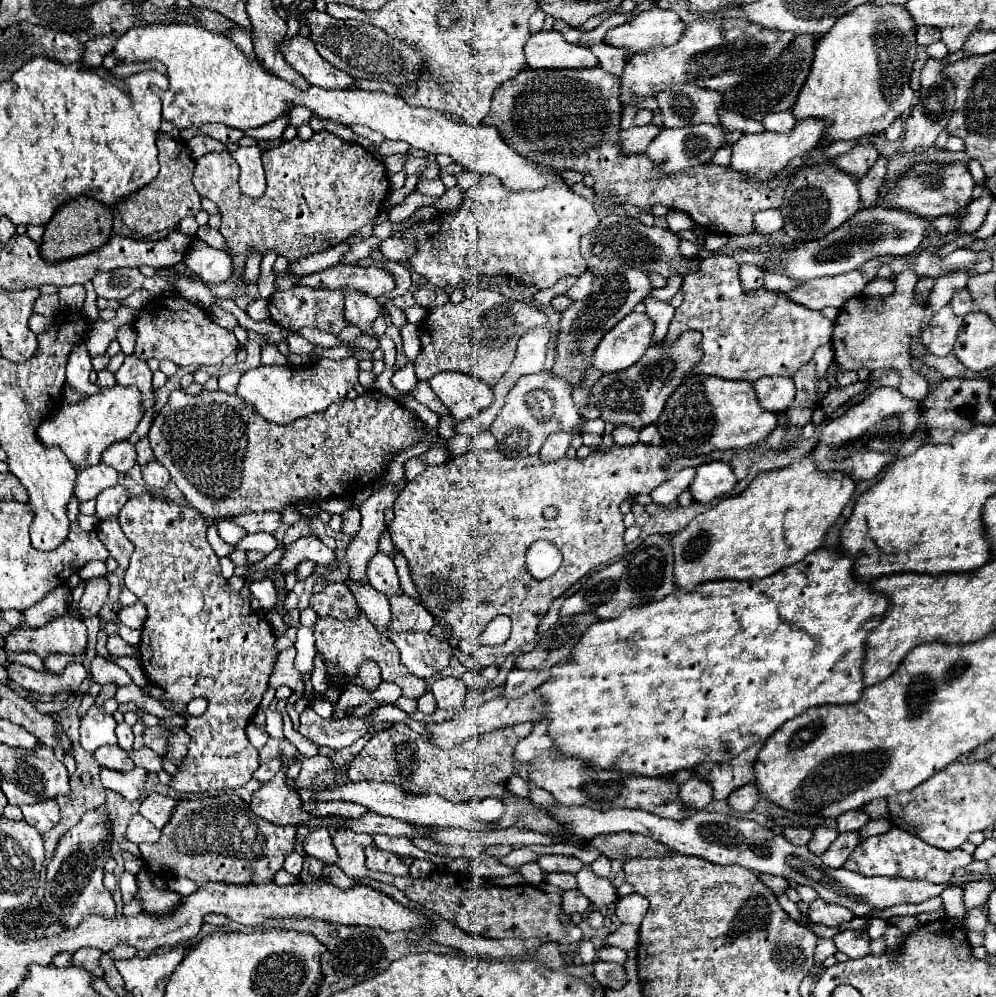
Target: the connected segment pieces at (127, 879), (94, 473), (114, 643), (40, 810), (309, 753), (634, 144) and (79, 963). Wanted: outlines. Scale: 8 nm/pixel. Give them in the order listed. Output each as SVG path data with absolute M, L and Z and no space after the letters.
M125 871L120 878L119 887L124 903L129 903L135 899L135 891L137 889L136 876Z
M95 465L81 469L75 479L75 493L73 497L79 503L85 503L89 499L97 499L99 493L103 493L107 487L117 485L117 471L109 469L109 465Z
M118 634L109 635L108 641L106 644L107 650L114 656L131 656L138 658L139 651L137 648L129 645L125 642Z
M49 799L49 801L39 801L35 805L23 805L21 807L23 811L23 817L25 821L35 827L39 833L45 833L49 829L53 829L61 815L59 815L59 805L55 799Z
M286 699L280 700L277 704L277 711L283 718L284 736L296 746L299 752L306 758L311 758L319 754L317 747L309 739L294 730L291 718L285 710Z
M645 125L645 127L631 127L627 131L619 133L619 147L627 155L637 155L643 153L645 147L659 135L659 127L655 125Z
M79 949L73 953L73 965L93 973L93 977L103 977L103 971L99 967L99 957L101 957L99 949Z

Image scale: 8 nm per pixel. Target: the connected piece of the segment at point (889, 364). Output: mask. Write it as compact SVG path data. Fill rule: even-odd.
M907 269L897 275L897 289L889 297L853 297L843 305L839 317L835 319L833 329L833 377L841 371L849 369L895 369L905 373L911 367L911 339L921 333L921 319L923 319L923 305L917 305L913 297L913 289L917 285L917 273Z

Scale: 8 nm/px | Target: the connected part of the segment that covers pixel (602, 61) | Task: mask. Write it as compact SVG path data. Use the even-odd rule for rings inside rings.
M597 43L591 47L593 55L599 57L599 65L611 73L611 75L621 75L623 73L623 67L625 67L625 61L627 61L627 53L623 49L617 49L617 47L611 47L611 45L605 45L605 43Z

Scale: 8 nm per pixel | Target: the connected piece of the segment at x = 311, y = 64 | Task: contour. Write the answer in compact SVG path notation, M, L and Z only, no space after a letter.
M295 35L293 39L285 39L283 43L283 55L287 63L301 73L311 85L323 87L323 89L355 89L357 79L343 73L341 69L335 69L329 61L325 61L311 39Z

